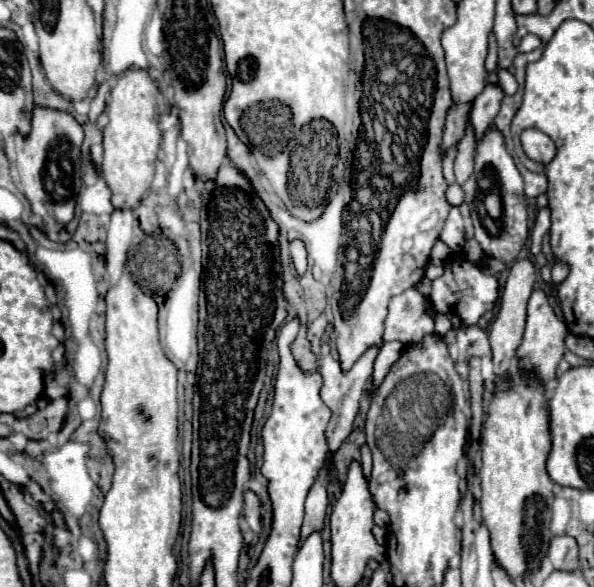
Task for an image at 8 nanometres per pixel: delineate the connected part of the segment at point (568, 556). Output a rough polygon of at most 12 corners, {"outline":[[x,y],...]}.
{"outline":[[562,535],[550,543],[556,571],[578,569],[578,545]]}

